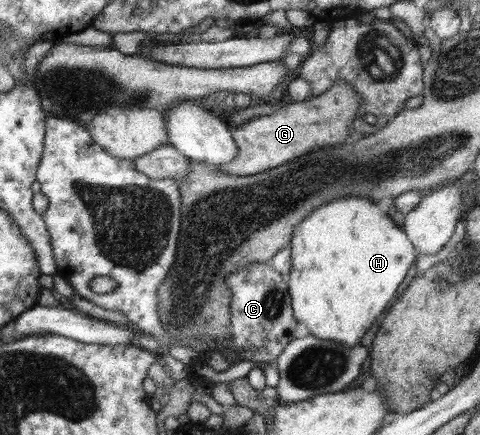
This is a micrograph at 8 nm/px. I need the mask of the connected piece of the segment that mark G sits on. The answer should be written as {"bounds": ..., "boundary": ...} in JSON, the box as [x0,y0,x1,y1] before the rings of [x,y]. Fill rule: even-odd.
{"bounds":[216,80,358,176],"boundary":[[[336,80],[333,87],[316,98],[285,104],[268,116],[250,118],[246,123],[231,127],[234,144],[239,151],[232,161],[216,168],[229,176],[253,176],[297,159],[314,148],[347,143],[348,130],[353,126],[358,105],[358,94],[352,92],[346,82]]]}

